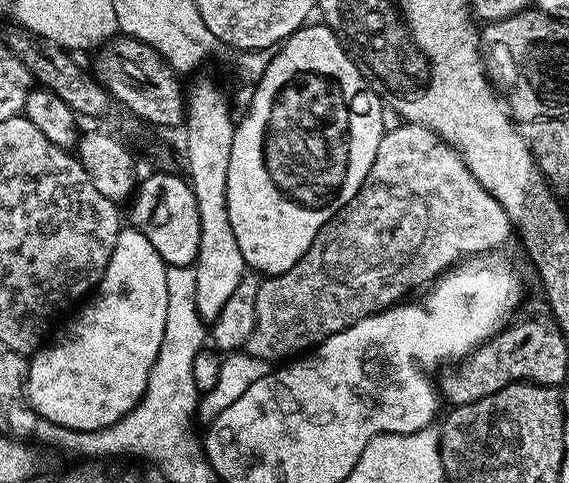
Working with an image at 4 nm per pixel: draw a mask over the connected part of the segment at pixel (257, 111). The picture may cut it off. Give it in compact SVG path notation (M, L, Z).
M311 21L294 31L290 37L283 40L281 46L272 54L269 69L254 84L251 104L247 112L235 125L233 149L229 153L229 181L227 182L227 208L229 209L229 225L233 225L233 237L237 237L237 249L241 249L241 257L248 268L263 271L264 276L280 275L297 261L313 245L313 241L325 224L332 219L345 205L355 202L355 197L363 187L363 176L373 167L373 157L377 157L377 145L381 145L382 115L385 104L375 94L374 87L357 69L354 61L347 56L347 50L339 45L339 38L333 34L331 28L322 21Z

